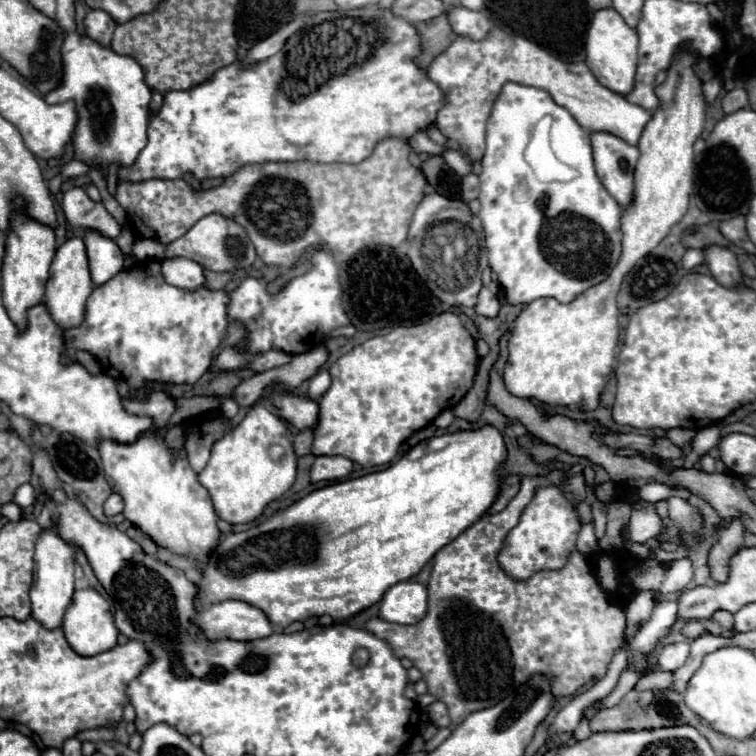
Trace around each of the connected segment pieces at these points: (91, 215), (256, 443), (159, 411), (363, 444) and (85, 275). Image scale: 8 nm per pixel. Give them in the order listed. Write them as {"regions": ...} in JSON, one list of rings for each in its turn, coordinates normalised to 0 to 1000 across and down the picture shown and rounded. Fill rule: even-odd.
{"regions":[[[[94,247],[91,253],[86,253],[81,274],[89,295],[99,303],[123,303],[144,316],[152,316],[160,306],[157,295],[139,279],[136,269],[123,269],[107,247]]],[[[337,536],[308,570],[282,589],[279,607],[263,626],[263,639],[276,649],[290,687],[316,694],[343,687],[348,673],[388,642],[390,628],[393,604],[388,599],[388,575],[361,546]],[[361,589],[369,589],[377,597],[366,610],[356,602]]],[[[200,517],[192,528],[163,528],[163,538],[179,549],[200,549],[205,557],[205,565],[221,560],[221,554],[234,541],[231,528],[226,528],[216,517]]],[[[583,414],[567,427],[549,433],[522,433],[507,446],[493,446],[448,472],[438,485],[438,512],[422,528],[422,562],[411,589],[414,602],[451,602],[478,618],[517,612],[528,602],[528,591],[552,570],[573,560],[573,554],[597,533],[610,515],[615,522],[631,491],[628,451],[599,414]]],[[[94,313],[89,316],[73,335],[70,348],[67,348],[67,364],[62,372],[62,382],[60,382],[60,403],[70,419],[70,425],[81,433],[81,435],[91,435],[99,433],[110,425],[110,414],[112,414],[112,398],[120,390],[120,385],[126,382],[120,364],[118,364],[118,348],[115,348],[115,332],[112,332],[112,321],[107,313]]]]}

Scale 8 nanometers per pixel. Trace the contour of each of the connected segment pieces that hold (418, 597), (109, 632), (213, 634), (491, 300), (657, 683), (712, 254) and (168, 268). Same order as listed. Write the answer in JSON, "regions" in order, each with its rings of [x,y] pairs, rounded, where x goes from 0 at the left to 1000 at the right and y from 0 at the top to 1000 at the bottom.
{"regions":[[[[530,769],[520,774],[504,792],[501,816],[515,824],[544,827],[565,811],[565,779],[549,769]]],[[[123,776],[102,779],[97,784],[94,800],[86,808],[83,835],[86,835],[86,843],[89,843],[91,853],[104,866],[128,866],[134,861],[142,861],[142,858],[147,858],[147,856],[155,853],[155,840],[157,840],[157,835],[152,829],[152,821],[149,821],[149,811],[144,806],[144,798]]],[[[300,792],[300,795],[284,798],[274,806],[269,803],[261,808],[258,821],[276,845],[300,843],[300,845],[311,845],[311,848],[337,848],[337,845],[348,845],[361,837],[361,824],[353,819],[353,813],[343,803],[316,795],[316,792]]],[[[639,382],[639,385],[634,388],[634,398],[631,398],[631,403],[628,403],[631,417],[639,417],[639,419],[652,422],[652,419],[657,419],[660,409],[663,409],[660,396],[657,396],[647,382]]],[[[866,888],[866,890],[848,896],[845,903],[840,906],[840,911],[845,911],[845,914],[851,914],[851,911],[882,911],[882,909],[888,909],[888,898],[890,898],[888,888]]],[[[938,324],[930,329],[933,351],[938,353],[940,364],[959,380],[975,380],[980,374],[980,358],[975,351],[975,340],[964,327]]],[[[216,343],[213,345],[216,353],[216,366],[221,374],[247,382],[247,385],[261,385],[266,380],[271,380],[271,358],[263,348],[253,345],[253,343]]]]}

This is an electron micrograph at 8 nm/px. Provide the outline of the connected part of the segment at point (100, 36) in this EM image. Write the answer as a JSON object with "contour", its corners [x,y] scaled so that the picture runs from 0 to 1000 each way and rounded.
{"contour":[[[123,12],[112,22],[112,41],[115,41],[115,46],[123,54],[128,54],[128,57],[134,57],[139,62],[144,62],[152,36],[155,36],[155,30],[134,12]]]}

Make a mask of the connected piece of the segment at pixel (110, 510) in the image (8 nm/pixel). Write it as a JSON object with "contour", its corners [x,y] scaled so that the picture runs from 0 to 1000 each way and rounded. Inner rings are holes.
{"contour":[[[149,652],[149,655],[139,663],[136,673],[139,673],[139,681],[142,681],[142,684],[149,684],[149,681],[160,679],[160,676],[163,676],[163,660],[160,660],[160,655]]]}

